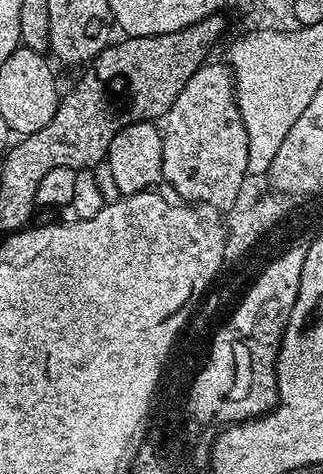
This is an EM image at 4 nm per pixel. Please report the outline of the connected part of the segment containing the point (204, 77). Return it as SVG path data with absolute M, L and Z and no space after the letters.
M209 61L194 72L181 94L174 101L162 122L162 172L163 181L172 185L171 193L177 199L201 207L213 206L216 210L228 210L237 205L248 172L248 133L240 118L236 103L234 75L223 61Z

